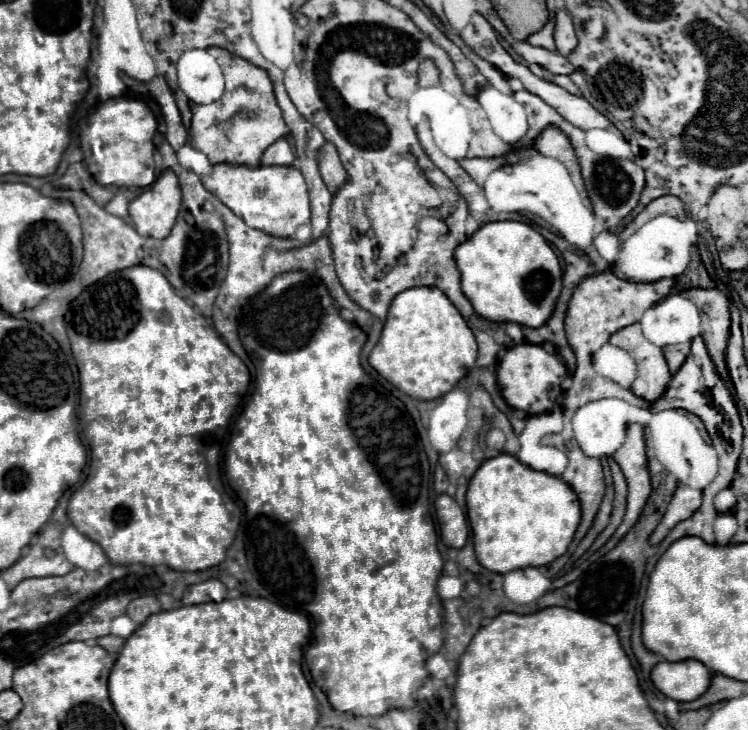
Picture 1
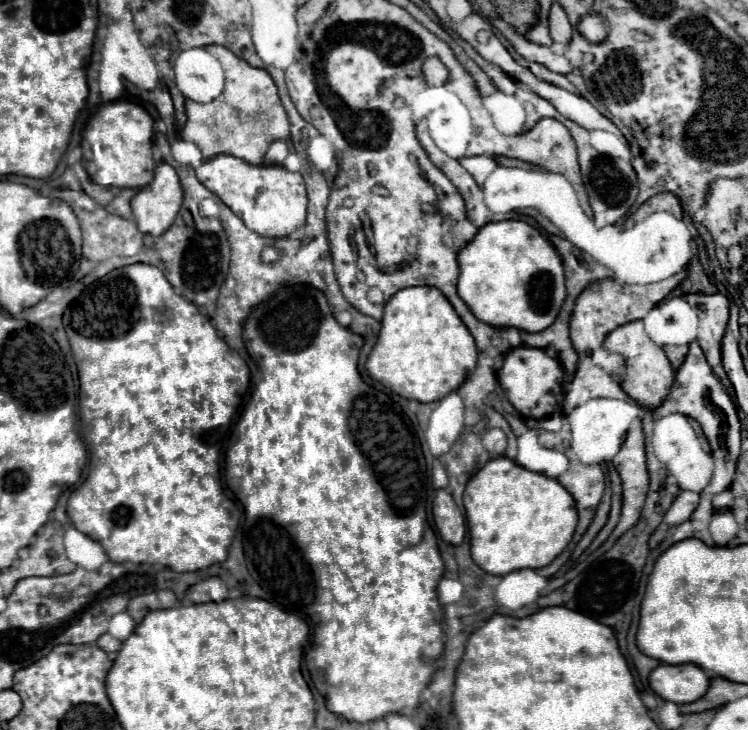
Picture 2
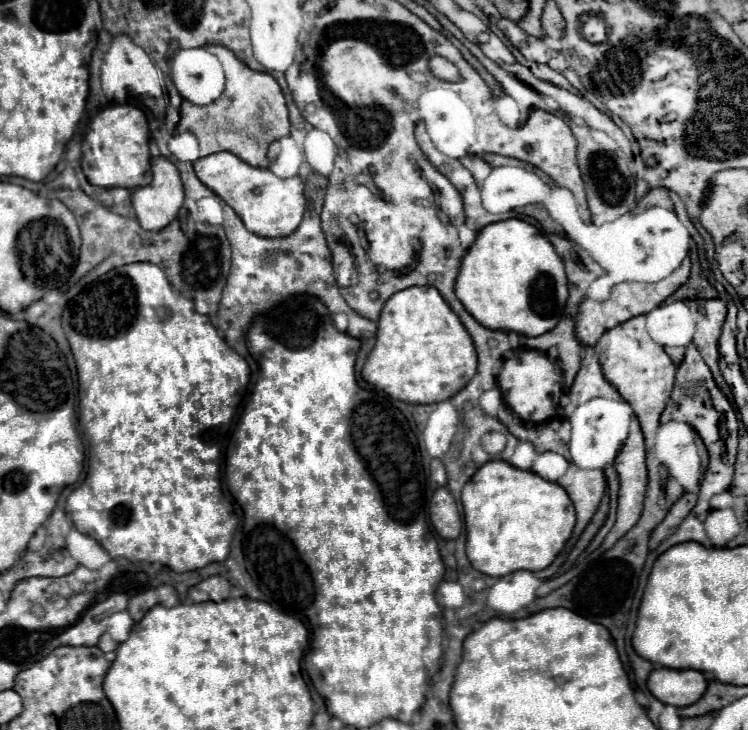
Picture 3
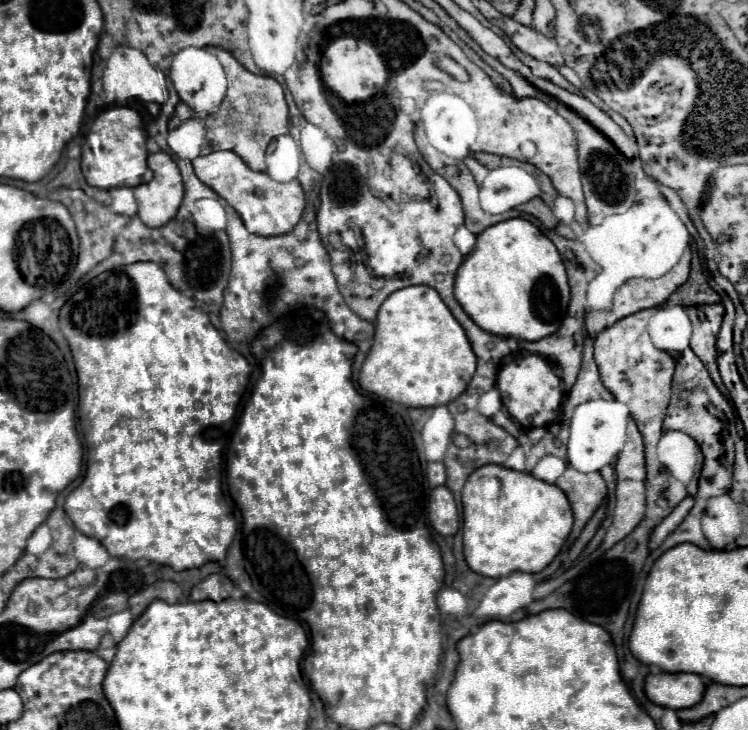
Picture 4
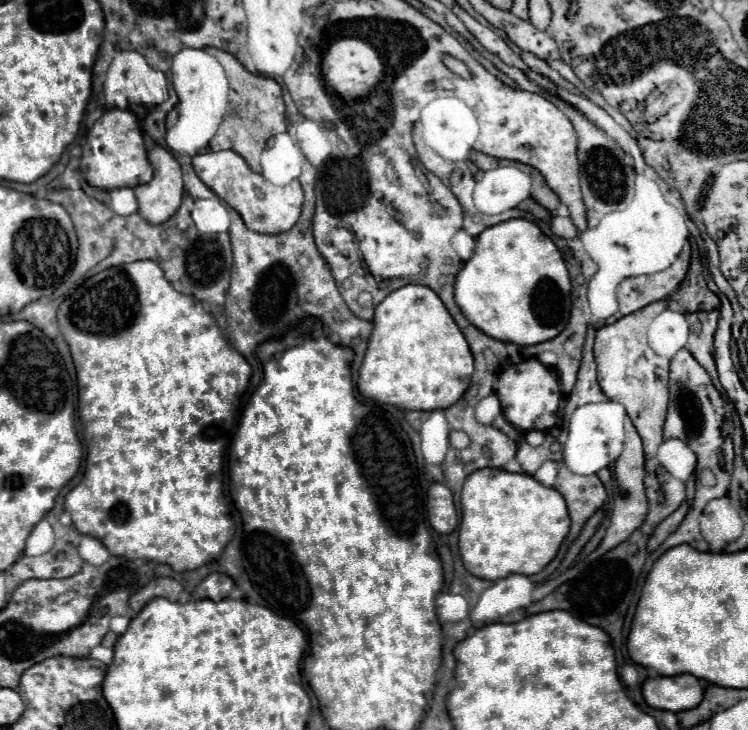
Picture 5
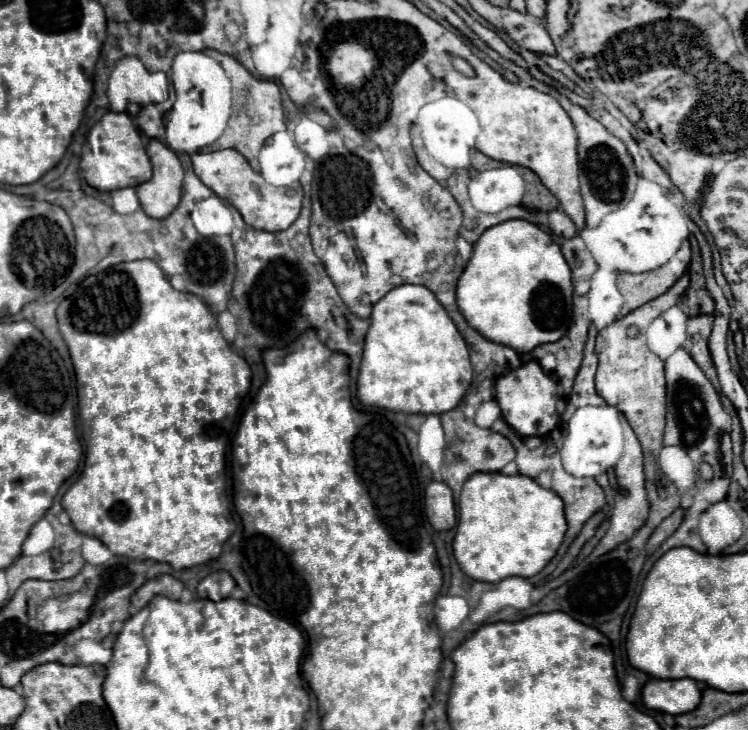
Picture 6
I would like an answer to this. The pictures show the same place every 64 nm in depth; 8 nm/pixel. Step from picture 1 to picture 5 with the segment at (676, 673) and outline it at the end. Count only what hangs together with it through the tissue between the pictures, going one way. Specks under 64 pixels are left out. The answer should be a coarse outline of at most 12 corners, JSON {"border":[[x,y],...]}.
{"border":[[656,676],[642,684],[648,706],[682,712],[700,704],[696,676]]}

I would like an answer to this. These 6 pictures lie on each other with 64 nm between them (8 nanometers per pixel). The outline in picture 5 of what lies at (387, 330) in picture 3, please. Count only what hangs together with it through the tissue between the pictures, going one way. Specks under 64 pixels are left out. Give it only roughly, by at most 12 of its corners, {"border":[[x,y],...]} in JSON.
{"border":[[428,286],[374,310],[358,392],[450,408],[474,358]]}

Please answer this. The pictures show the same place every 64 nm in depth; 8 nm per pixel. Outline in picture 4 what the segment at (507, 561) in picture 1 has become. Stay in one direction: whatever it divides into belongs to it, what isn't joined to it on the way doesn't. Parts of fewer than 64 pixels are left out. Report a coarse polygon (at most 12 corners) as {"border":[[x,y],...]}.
{"border":[[498,464],[462,488],[472,572],[540,572],[572,530],[554,484]]}

